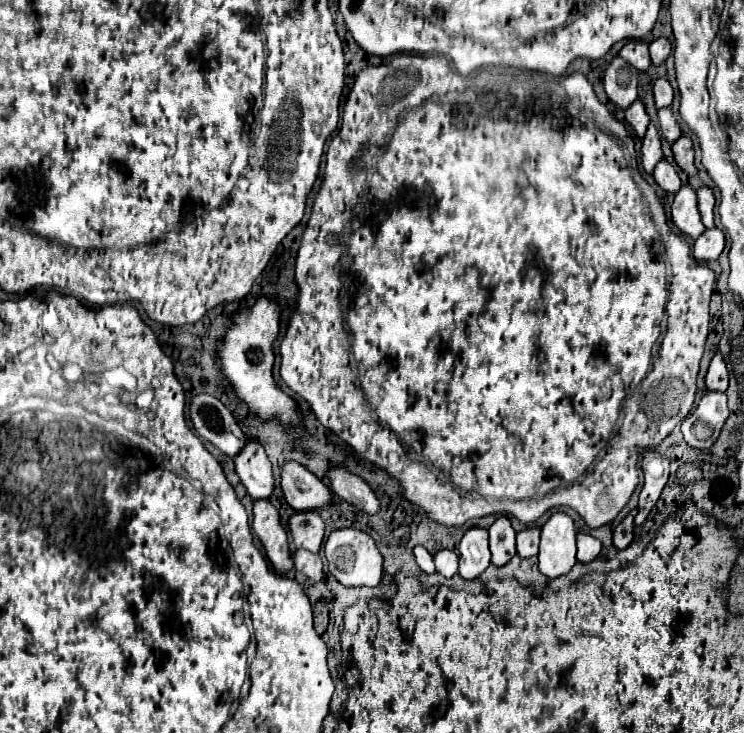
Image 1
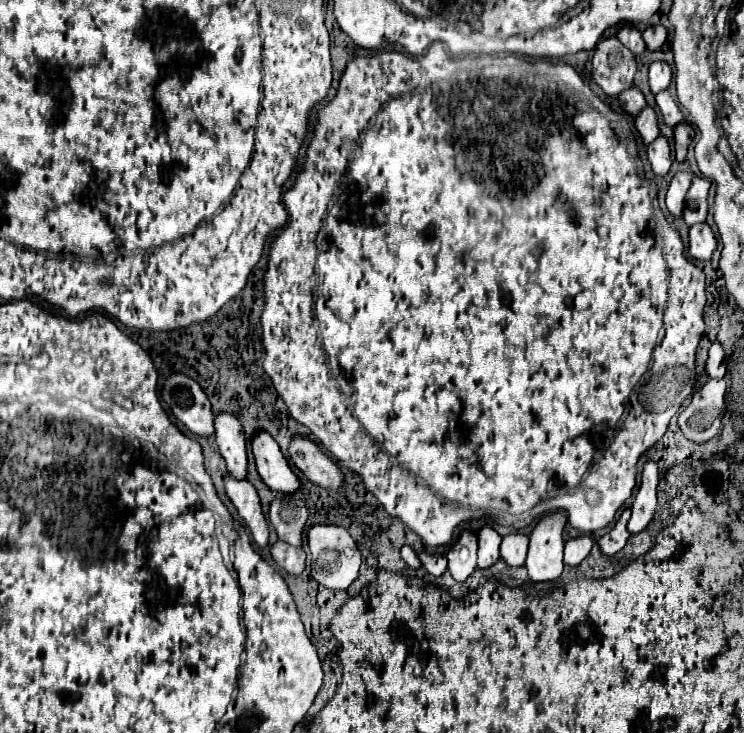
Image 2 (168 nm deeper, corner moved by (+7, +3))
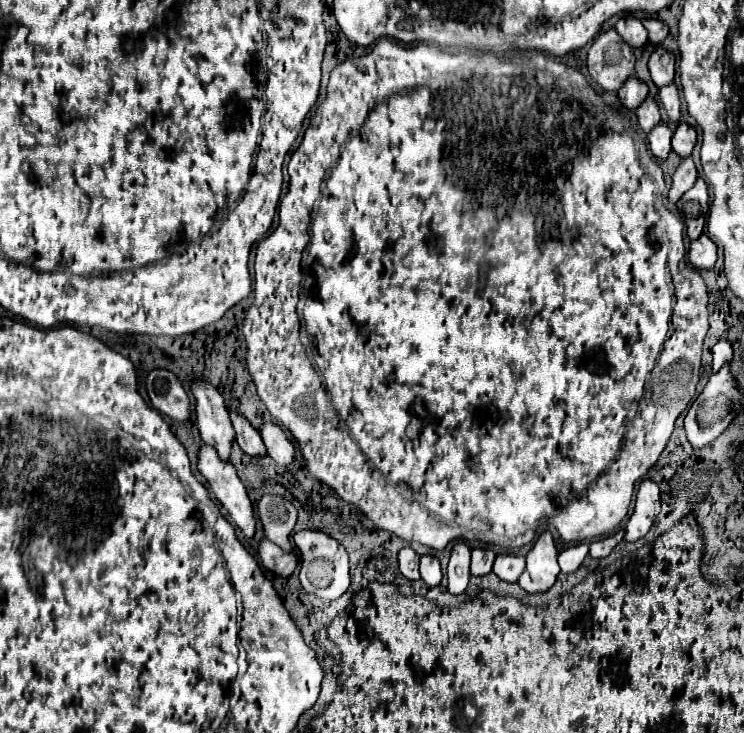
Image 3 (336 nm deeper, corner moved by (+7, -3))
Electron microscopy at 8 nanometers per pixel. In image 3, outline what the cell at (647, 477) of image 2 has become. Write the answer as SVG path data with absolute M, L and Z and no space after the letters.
M644 480L638 488L638 494L636 494L634 514L626 522L624 540L636 542L638 538L646 536L648 530L652 528L658 512L660 512L660 490L658 490L656 482Z

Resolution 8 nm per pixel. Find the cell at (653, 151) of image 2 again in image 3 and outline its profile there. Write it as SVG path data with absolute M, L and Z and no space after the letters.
M662 122L648 132L648 144L650 144L650 150L656 158L660 158L660 160L668 158L668 152L672 150L670 138L672 138L672 130Z

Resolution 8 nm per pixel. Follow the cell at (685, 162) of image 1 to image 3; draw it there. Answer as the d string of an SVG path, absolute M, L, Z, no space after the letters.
M680 122L674 136L672 136L672 150L680 158L686 158L686 156L690 156L694 144L696 144L696 130L690 124Z

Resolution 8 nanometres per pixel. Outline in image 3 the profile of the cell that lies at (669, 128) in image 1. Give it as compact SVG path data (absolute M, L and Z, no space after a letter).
M668 84L660 88L660 100L666 108L666 114L670 120L678 122L680 120L680 96L678 96L678 88L676 84Z

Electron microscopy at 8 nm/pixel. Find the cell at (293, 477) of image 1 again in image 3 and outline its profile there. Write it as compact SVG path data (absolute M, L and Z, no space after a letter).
M230 410L230 422L236 432L236 442L238 446L248 454L248 456L264 456L264 442L260 440L258 430L238 412Z

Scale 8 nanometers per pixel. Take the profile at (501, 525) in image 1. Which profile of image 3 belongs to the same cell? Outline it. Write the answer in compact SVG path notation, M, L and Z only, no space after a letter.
M476 548L472 550L472 564L470 564L470 574L472 576L486 576L492 572L492 564L494 564L496 554L492 550L482 550Z

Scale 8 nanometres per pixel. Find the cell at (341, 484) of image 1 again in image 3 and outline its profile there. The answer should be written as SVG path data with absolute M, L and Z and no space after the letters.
M264 422L258 432L264 440L266 454L270 458L274 458L280 466L288 466L288 464L294 462L294 446L292 446L292 442L288 440L288 436L284 434L284 430L278 424Z

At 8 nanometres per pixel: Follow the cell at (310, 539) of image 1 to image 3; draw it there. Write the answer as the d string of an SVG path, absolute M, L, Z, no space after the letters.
M264 494L258 500L258 516L264 528L264 536L278 544L284 552L292 552L290 534L296 524L296 508L282 496Z

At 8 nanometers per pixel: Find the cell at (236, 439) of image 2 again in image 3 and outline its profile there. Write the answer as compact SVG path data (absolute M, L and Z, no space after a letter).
M194 378L190 382L190 390L194 396L194 416L200 438L212 444L222 460L228 460L234 440L234 428L230 424L222 394L204 378Z

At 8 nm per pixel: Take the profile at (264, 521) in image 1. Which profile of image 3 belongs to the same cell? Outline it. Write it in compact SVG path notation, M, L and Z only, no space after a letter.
M202 444L198 450L196 468L206 478L210 492L216 496L216 500L228 510L232 522L242 530L246 538L252 538L256 530L252 502L234 466L230 462L224 462L212 446Z

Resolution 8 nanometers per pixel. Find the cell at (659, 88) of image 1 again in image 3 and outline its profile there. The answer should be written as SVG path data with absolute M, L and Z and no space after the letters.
M658 46L648 62L652 80L658 88L662 88L664 84L670 84L674 80L674 68L676 68L676 58L670 50L666 50L664 46Z

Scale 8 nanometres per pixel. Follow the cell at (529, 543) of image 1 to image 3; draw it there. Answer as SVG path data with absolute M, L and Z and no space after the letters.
M500 554L496 556L494 570L492 570L500 580L506 582L518 582L520 572L524 572L524 556L514 556L514 554Z

